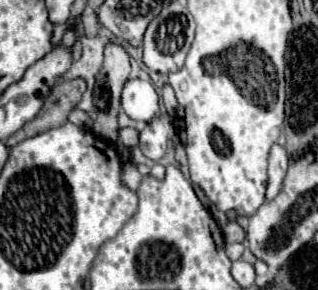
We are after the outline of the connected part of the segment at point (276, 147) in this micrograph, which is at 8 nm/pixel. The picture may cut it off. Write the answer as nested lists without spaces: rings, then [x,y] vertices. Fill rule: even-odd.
[[[273,144],[269,152],[269,186],[267,186],[267,200],[275,198],[281,190],[281,182],[285,178],[289,166],[289,156],[281,144]]]

